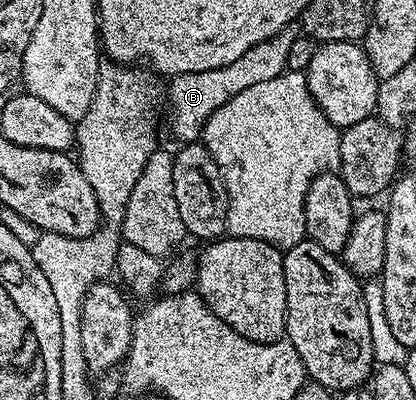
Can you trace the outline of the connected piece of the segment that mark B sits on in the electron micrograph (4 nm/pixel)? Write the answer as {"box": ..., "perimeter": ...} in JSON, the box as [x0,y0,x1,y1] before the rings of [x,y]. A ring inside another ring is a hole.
{"box":[166,23,301,143],"perimeter":[[[293,23],[284,28],[278,35],[258,43],[258,47],[250,47],[246,55],[234,59],[234,63],[226,63],[226,67],[218,67],[214,71],[198,71],[171,78],[166,85],[166,105],[168,101],[168,121],[172,124],[172,133],[180,143],[196,143],[201,140],[206,119],[222,107],[222,103],[230,103],[238,91],[246,91],[246,87],[254,87],[258,83],[267,83],[278,75],[285,73],[290,59],[290,47],[294,39],[301,36],[299,24]]]}

